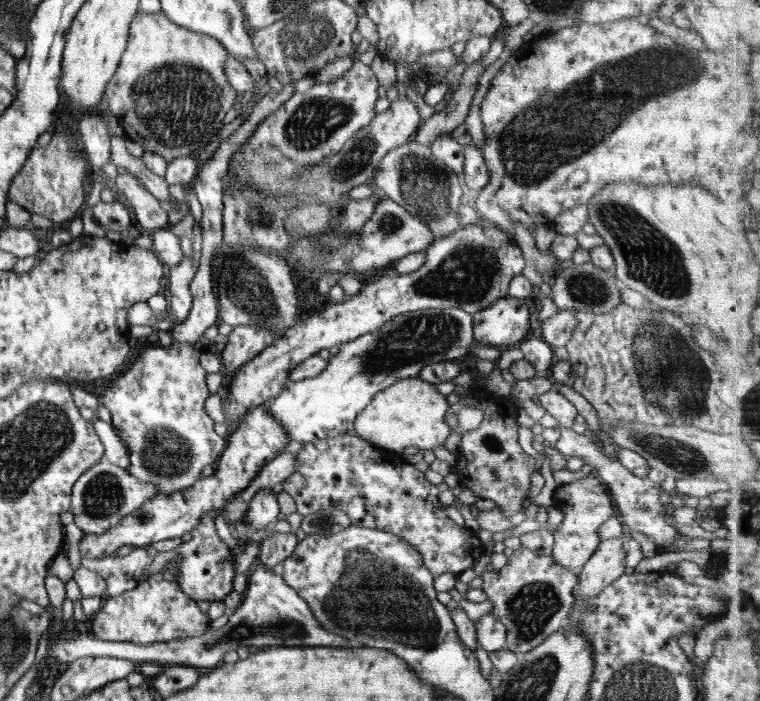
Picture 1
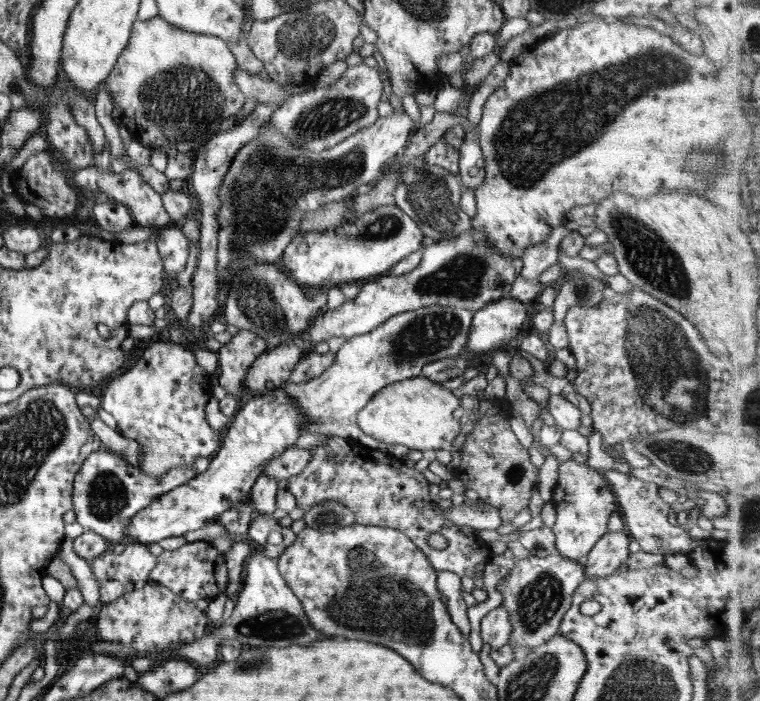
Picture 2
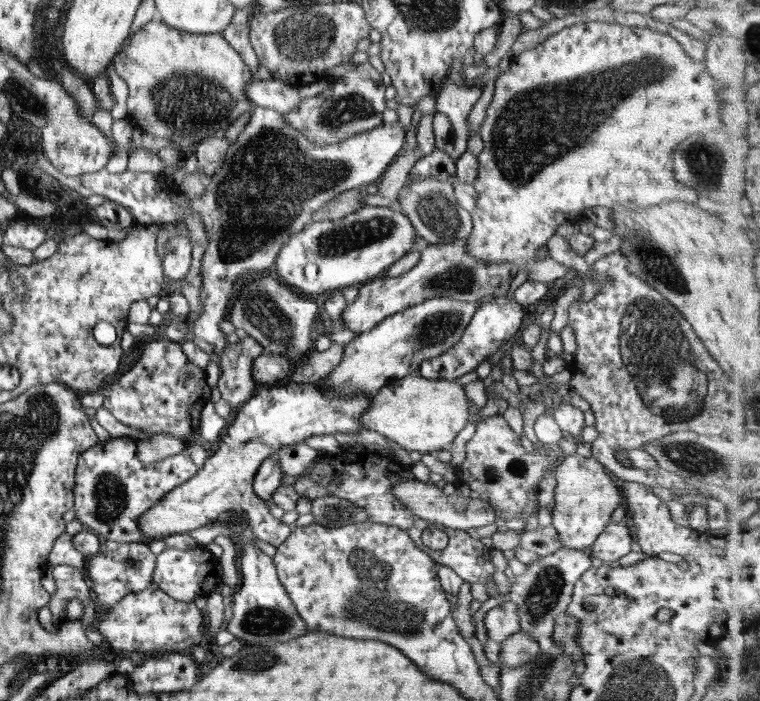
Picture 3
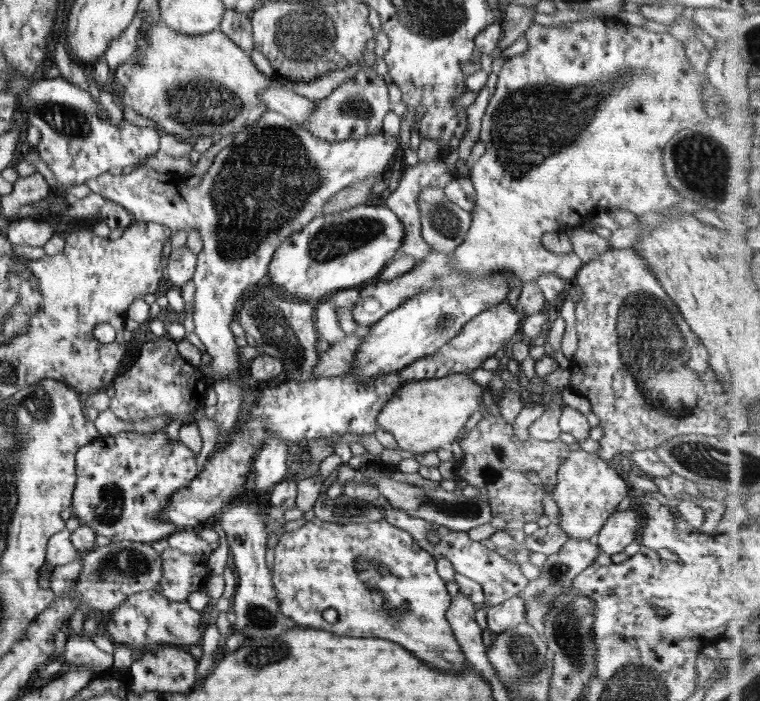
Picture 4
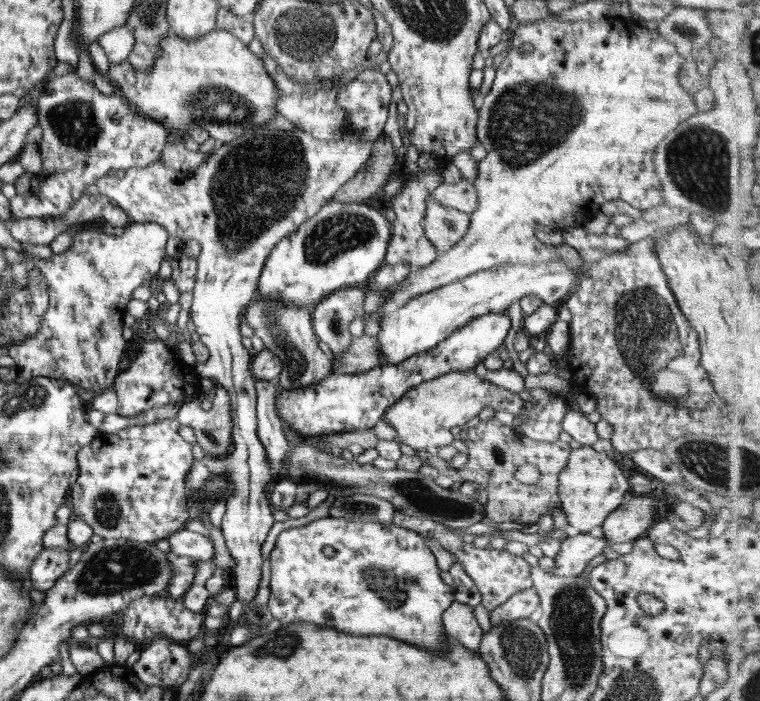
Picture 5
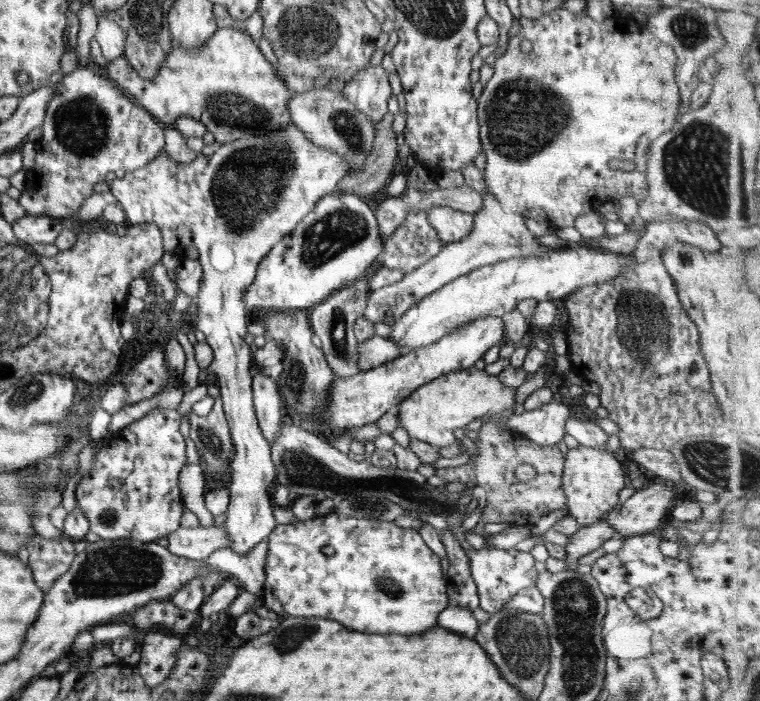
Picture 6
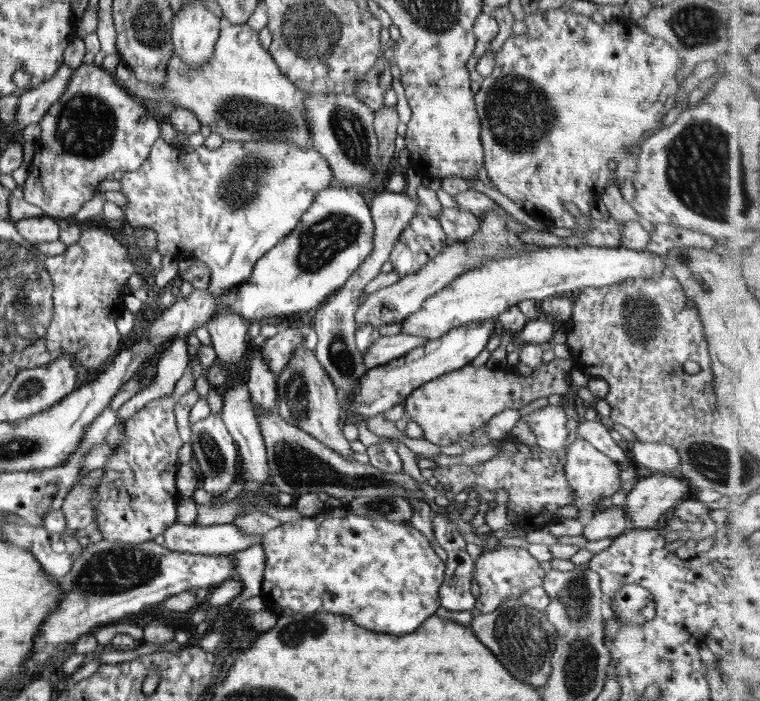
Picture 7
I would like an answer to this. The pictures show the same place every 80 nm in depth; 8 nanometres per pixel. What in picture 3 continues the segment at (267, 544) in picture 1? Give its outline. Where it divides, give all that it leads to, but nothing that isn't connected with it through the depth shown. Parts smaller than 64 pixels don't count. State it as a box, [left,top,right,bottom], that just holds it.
[140,381,370,549]

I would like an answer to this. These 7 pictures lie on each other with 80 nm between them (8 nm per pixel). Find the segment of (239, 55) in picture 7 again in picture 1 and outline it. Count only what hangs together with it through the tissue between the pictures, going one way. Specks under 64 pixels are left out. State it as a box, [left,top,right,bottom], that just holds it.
[104,10,244,162]

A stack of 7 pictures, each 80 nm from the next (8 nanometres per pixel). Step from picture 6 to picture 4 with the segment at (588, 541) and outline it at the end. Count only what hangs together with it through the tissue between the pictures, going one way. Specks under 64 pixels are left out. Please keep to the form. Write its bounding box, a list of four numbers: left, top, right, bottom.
[520,539,600,632]

